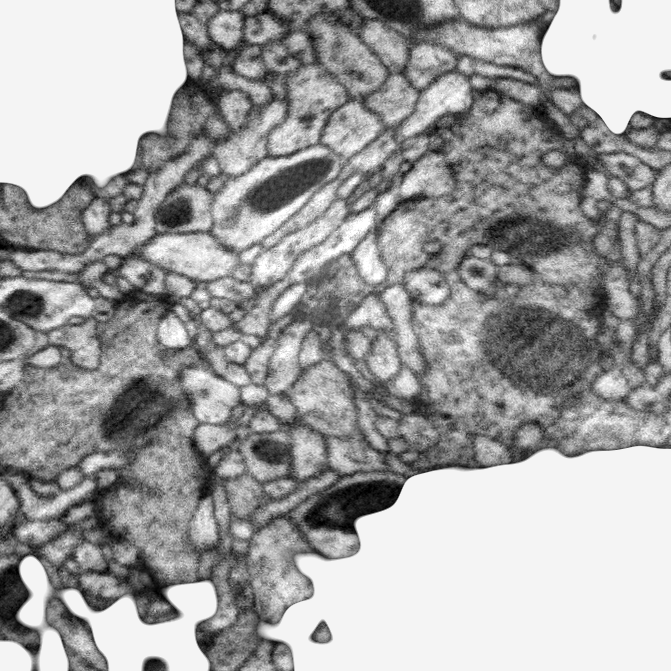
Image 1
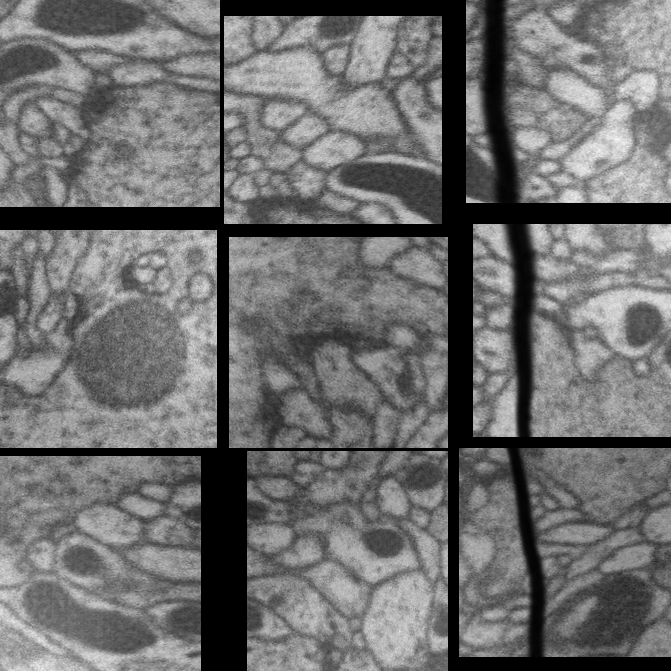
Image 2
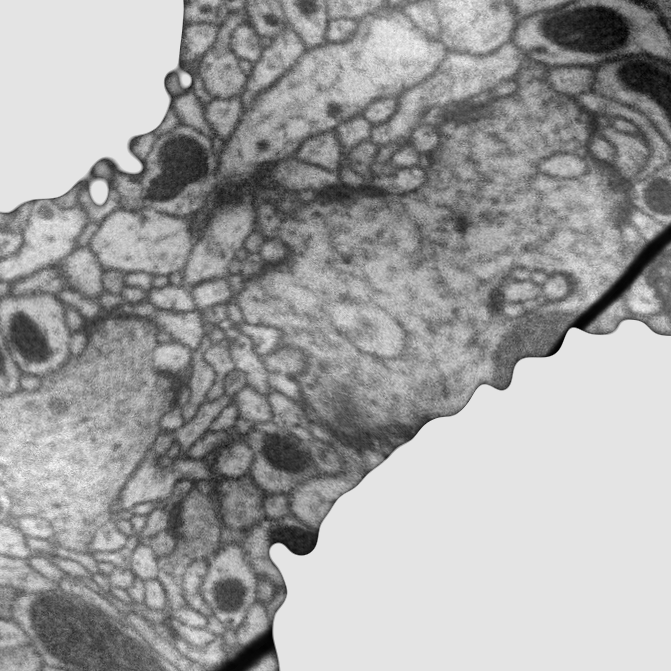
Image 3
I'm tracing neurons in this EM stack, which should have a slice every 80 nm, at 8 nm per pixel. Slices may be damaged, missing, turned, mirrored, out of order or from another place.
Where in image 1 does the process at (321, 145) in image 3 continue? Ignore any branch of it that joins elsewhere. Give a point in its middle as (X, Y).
(350, 128)

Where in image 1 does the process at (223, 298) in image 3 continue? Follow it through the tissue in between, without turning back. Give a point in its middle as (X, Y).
(229, 288)

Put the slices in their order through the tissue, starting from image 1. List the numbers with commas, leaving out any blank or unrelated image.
1, 2, 3

